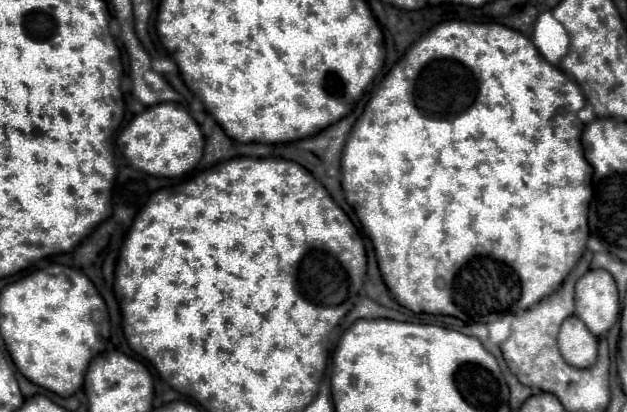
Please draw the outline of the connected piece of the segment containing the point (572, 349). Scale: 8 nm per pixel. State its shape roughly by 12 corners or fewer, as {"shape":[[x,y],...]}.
{"shape":[[576,315],[564,319],[558,347],[568,365],[592,367],[596,337]]}

